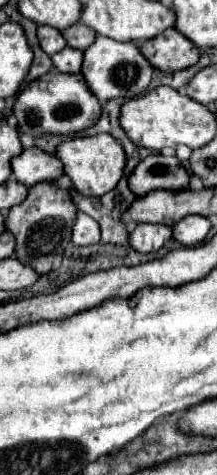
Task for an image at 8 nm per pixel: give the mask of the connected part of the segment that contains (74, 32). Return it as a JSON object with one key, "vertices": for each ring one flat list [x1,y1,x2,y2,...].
{"vertices":[[79,22,73,24,73,26,69,26,61,34,67,40,67,44,71,48,75,48,75,50,85,50,87,46,91,46,91,42,95,42,95,32,91,32,87,26,83,26]]}

